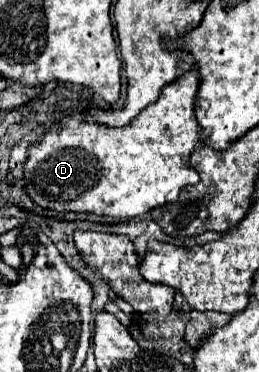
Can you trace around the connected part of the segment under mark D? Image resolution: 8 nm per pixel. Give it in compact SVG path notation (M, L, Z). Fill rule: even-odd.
M196 70L170 82L162 88L160 98L144 108L128 126L110 128L88 120L82 114L64 116L42 138L28 146L28 158L24 162L24 188L30 200L54 212L88 212L98 216L112 216L128 220L150 212L152 208L176 202L180 190L188 184L198 184L200 176L190 166L190 152L200 148L200 126L194 118L194 98L198 92Z

